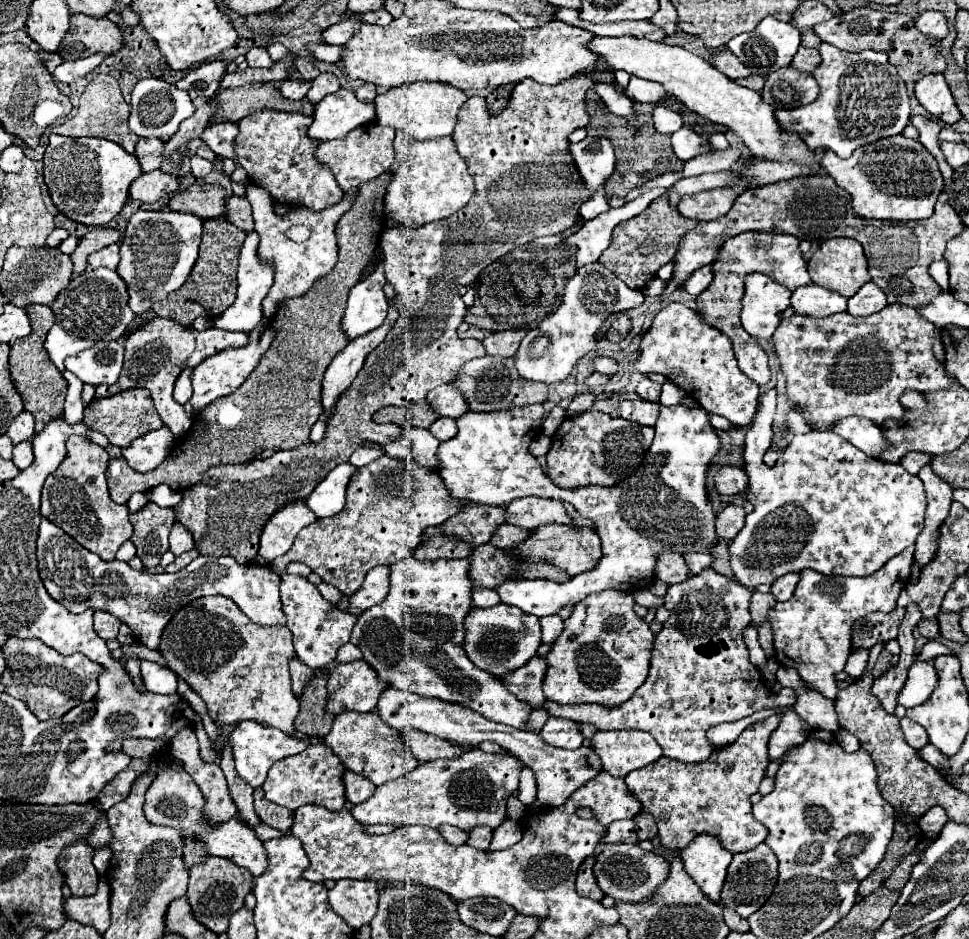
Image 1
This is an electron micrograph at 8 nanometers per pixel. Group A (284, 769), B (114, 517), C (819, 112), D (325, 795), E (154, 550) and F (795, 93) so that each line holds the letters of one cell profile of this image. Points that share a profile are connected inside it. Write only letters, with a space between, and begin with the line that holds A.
A D
B
C
E
F

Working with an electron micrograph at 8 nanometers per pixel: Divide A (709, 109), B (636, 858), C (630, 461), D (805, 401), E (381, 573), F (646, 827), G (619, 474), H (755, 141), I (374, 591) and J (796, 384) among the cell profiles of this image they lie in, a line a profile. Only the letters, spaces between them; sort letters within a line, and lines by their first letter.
A H
B
C G
D J
E I
F

